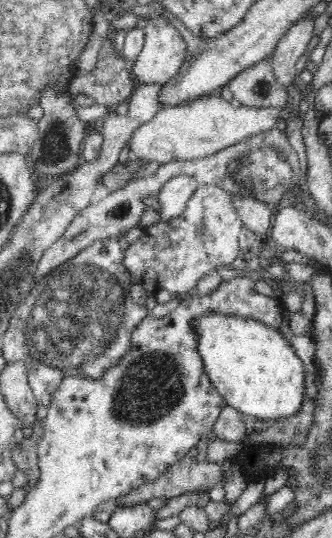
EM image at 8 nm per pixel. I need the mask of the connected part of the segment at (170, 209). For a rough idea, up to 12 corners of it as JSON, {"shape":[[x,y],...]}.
{"shape":[[185,174],[158,194],[160,218],[176,218],[198,185]]}

